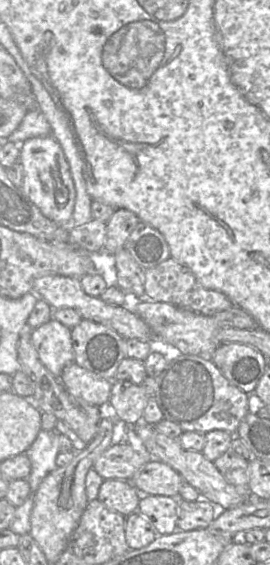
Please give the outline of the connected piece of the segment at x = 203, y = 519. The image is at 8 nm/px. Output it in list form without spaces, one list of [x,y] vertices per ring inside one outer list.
[[[201,498],[193,502],[179,500],[177,529],[180,531],[207,529],[214,520],[212,504]]]

